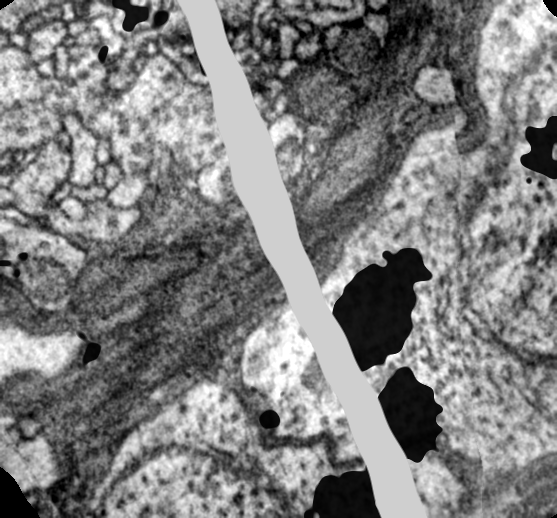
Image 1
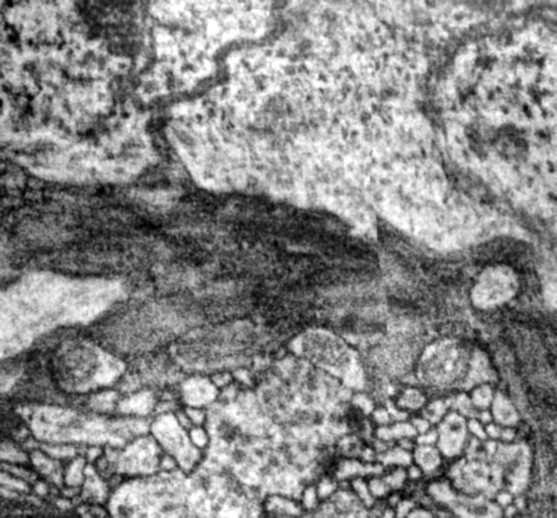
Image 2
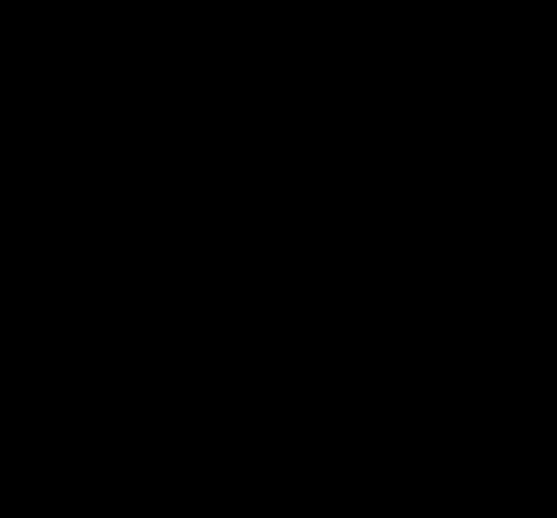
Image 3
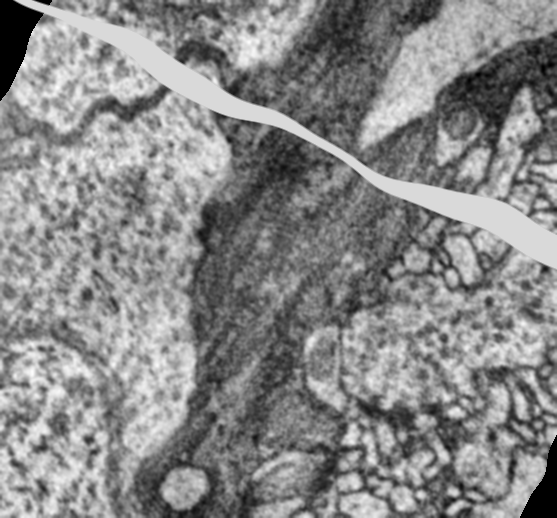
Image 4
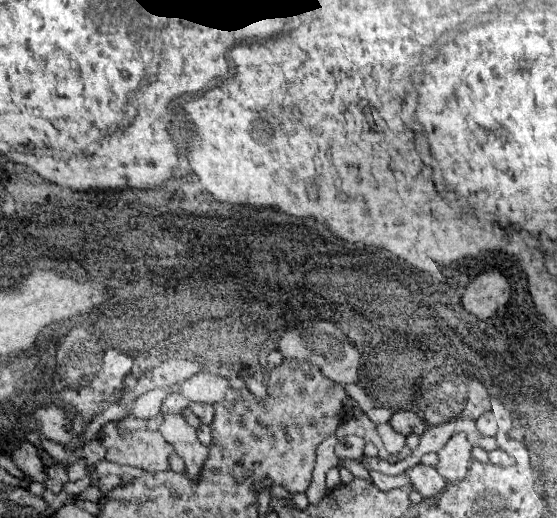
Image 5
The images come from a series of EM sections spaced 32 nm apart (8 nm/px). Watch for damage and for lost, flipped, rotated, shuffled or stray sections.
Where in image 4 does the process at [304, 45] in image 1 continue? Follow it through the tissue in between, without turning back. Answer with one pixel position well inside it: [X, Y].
[348, 459]

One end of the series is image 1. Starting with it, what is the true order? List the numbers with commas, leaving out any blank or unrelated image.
1, 5, 2, 4

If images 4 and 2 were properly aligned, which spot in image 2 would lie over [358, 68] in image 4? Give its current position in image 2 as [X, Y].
[92, 242]

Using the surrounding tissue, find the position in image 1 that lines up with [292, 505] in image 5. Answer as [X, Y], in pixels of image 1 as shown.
[137, 47]

